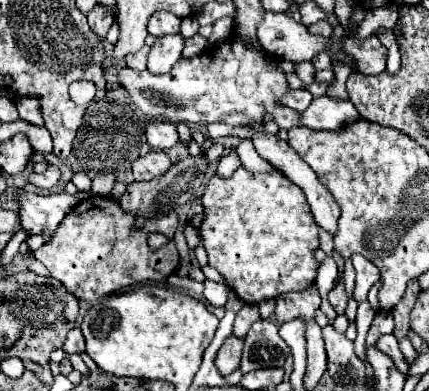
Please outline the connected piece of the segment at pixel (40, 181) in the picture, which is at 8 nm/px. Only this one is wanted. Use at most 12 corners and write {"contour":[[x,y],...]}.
{"contour":[[48,166],[44,174],[32,174],[30,182],[50,190],[60,180],[60,170]]}

